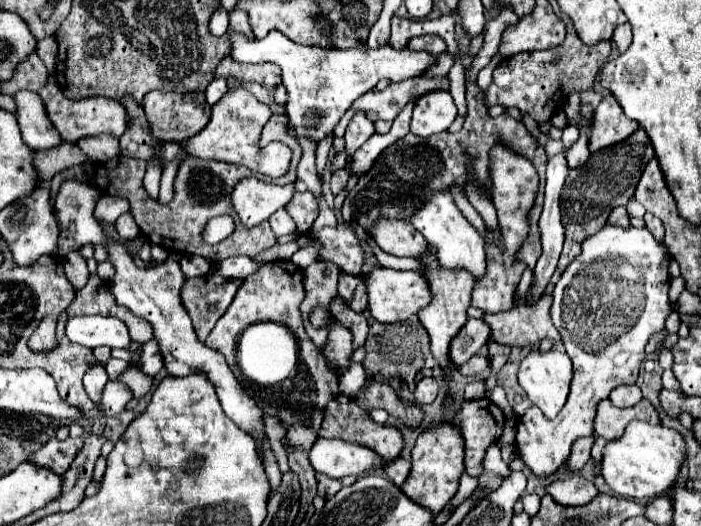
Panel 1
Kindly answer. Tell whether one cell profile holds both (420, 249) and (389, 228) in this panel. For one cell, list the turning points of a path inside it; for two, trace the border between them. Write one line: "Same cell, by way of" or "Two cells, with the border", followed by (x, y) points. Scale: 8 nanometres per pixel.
Same cell, by way of (400, 245)

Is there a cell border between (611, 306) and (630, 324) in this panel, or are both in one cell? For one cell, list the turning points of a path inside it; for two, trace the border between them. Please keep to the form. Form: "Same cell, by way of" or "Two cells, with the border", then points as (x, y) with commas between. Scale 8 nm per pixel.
Same cell, by way of (620, 316)

